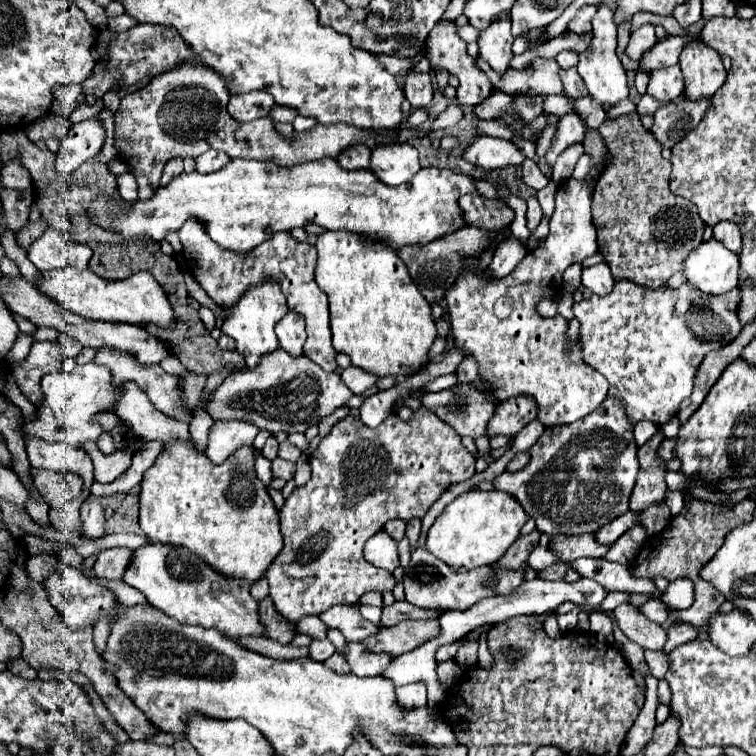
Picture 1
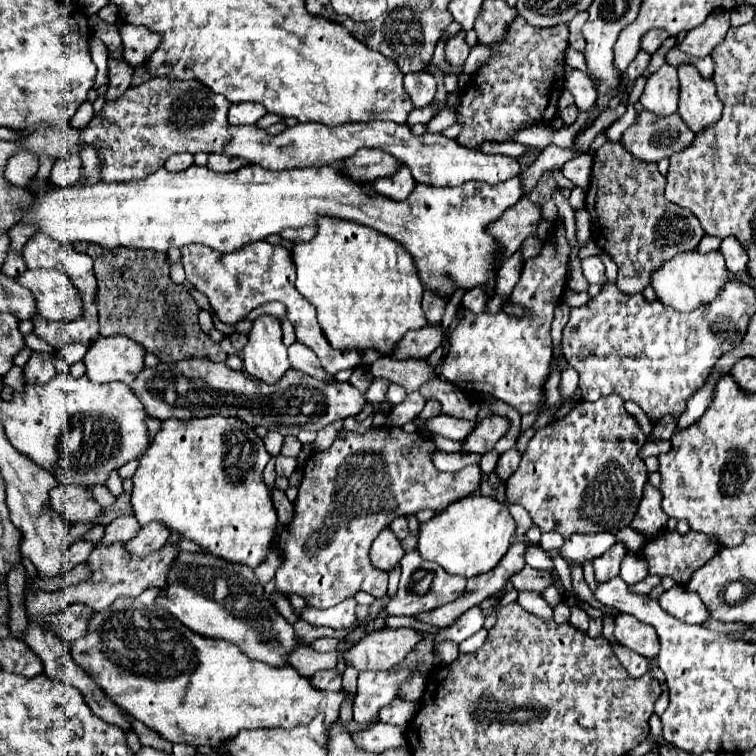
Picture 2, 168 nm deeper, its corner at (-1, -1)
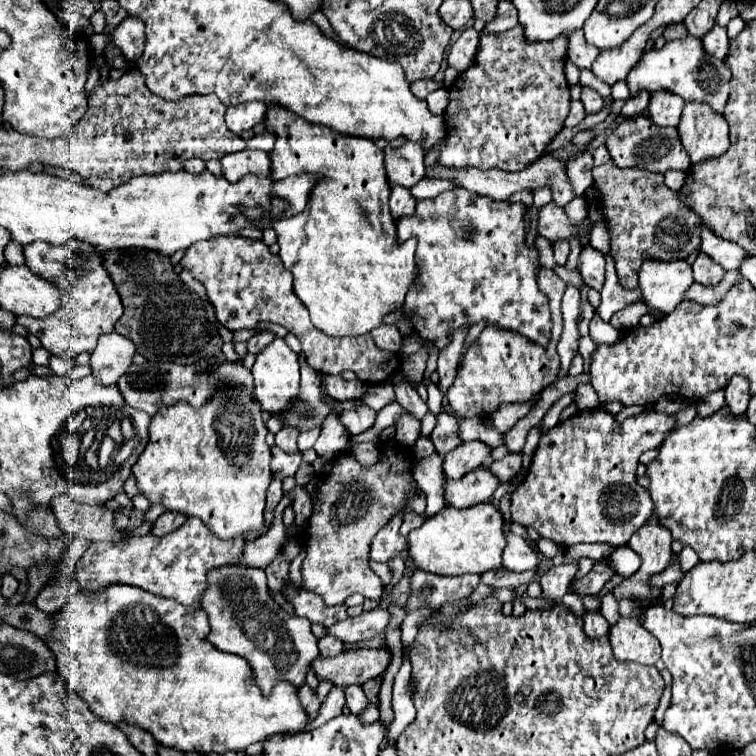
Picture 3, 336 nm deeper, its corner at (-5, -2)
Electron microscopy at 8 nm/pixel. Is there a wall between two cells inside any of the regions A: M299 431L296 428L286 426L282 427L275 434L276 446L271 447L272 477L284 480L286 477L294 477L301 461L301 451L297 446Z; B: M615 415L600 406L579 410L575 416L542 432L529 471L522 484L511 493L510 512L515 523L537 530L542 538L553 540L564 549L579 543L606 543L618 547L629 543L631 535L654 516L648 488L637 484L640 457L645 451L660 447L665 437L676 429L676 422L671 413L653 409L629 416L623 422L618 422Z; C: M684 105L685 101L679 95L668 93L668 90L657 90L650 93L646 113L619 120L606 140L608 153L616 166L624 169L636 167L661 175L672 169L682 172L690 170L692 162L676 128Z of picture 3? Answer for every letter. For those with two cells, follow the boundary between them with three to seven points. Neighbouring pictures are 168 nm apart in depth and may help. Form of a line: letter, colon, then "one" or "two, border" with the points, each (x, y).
A: two, border (276, 446), (288, 453), (299, 451)
B: one
C: two, border (646, 112), (647, 116), (657, 125), (675, 127)

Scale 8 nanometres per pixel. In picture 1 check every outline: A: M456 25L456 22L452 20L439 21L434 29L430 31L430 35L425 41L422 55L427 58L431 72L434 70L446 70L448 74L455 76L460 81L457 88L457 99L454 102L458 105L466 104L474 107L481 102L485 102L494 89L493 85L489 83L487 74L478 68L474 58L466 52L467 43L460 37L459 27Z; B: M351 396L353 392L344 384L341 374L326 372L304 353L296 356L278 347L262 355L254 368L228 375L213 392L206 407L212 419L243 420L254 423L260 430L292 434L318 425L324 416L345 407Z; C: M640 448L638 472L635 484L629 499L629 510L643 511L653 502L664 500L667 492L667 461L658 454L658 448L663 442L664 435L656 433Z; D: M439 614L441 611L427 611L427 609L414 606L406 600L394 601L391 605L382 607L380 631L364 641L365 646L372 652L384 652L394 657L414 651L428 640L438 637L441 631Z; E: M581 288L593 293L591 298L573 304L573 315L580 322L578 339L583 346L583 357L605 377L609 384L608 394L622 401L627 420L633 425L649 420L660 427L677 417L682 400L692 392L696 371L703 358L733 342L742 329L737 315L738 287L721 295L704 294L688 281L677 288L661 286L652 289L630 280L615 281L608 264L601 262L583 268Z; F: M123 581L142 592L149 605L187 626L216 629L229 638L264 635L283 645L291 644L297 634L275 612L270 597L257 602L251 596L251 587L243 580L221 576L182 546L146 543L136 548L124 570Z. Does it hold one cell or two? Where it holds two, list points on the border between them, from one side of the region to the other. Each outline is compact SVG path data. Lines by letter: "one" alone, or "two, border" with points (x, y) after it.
A: one
B: one
C: one
D: two, border (438, 617), (402, 620), (392, 625), (380, 627)
E: two, border (615, 281), (611, 290), (605, 295), (593, 295)
F: two, border (259, 602), (257, 614), (262, 625), (263, 634)

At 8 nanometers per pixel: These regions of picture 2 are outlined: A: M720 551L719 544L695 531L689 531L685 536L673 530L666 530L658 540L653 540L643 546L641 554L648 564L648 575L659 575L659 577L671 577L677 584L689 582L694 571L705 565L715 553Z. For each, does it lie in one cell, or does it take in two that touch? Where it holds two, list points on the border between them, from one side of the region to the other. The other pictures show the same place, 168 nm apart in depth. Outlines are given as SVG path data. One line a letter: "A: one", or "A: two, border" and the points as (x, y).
A: one

